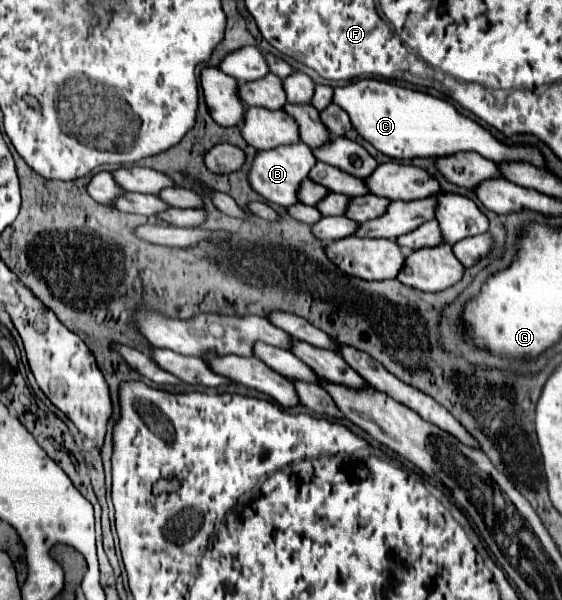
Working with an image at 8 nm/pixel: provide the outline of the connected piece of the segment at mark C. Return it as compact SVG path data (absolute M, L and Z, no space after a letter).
M360 79L336 87L336 97L332 101L348 113L352 127L360 137L392 159L408 161L414 157L440 157L456 151L476 151L494 163L526 161L536 167L544 167L544 159L536 149L508 147L496 141L488 129L458 113L454 105L422 91L376 79Z

